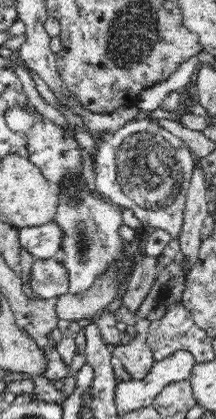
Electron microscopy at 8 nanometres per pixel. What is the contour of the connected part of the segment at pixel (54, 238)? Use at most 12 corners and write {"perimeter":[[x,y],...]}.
{"perimeter":[[55,221],[16,228],[21,248],[34,261],[49,260],[61,249]]}

